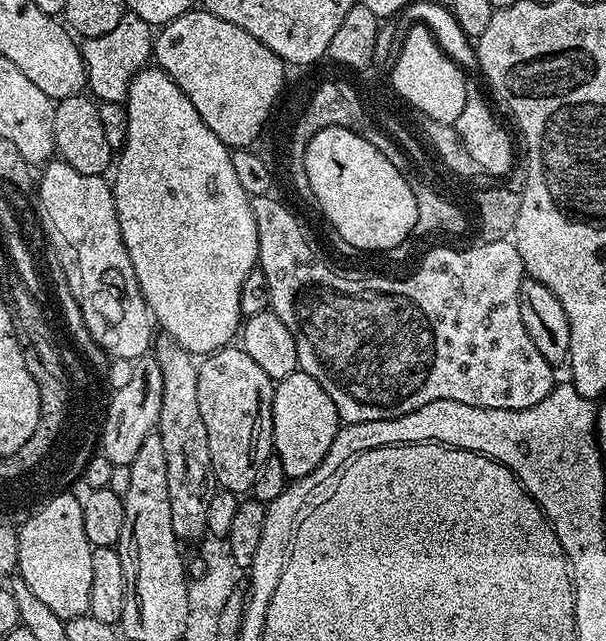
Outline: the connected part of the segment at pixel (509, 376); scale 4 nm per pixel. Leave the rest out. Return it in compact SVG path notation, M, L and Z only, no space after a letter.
M272 194L251 197L254 222L258 226L258 267L262 270L262 274L266 274L266 286L270 290L270 308L278 318L282 318L282 322L286 322L286 330L294 334L294 346L298 346L299 371L310 374L310 378L314 378L314 382L318 382L318 386L322 386L322 390L330 394L330 402L334 402L344 424L393 420L426 406L428 400L438 402L449 397L454 402L462 402L466 406L482 406L494 410L522 410L524 407L529 408L542 402L542 398L550 394L554 386L554 379L552 380L554 365L546 362L542 354L538 354L538 346L530 342L530 334L526 334L526 326L522 326L520 284L492 284L494 278L506 280L506 276L498 276L500 270L506 272L506 268L500 268L494 262L492 264L480 262L478 249L463 253L437 251L428 255L423 271L405 275L405 280L387 280L384 276L364 276L361 280L351 280L350 277L339 276L334 269L327 268L312 253L312 248L308 245L295 214L274 197Z

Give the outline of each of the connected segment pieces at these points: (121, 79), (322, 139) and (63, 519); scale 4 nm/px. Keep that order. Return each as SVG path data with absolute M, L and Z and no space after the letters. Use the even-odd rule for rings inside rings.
M125 11L122 22L110 34L90 36L83 41L82 51L88 82L87 91L100 102L121 102L128 95L128 84L141 68L149 67L154 56L154 28L138 14Z
M351 127L319 130L310 137L309 145L306 146L305 170L302 176L303 179L308 179L308 188L312 191L321 214L328 219L328 224L334 231L340 232L349 249L355 244L398 246L407 241L412 207L406 178L402 178L397 167L381 151L376 150Z
M71 491L64 492L64 500L48 503L40 515L21 523L18 528L18 574L34 590L45 606L50 606L65 622L85 615L90 602L90 558L92 543L86 538L82 526L81 497Z

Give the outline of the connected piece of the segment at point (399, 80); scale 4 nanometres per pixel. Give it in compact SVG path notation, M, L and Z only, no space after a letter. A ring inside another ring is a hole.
M416 22L411 27L400 44L396 65L391 65L390 84L394 90L405 92L408 100L424 108L428 116L437 116L442 122L449 118L456 120L458 114L462 114L462 106L466 106L466 86L469 83L466 73L442 51L426 25Z

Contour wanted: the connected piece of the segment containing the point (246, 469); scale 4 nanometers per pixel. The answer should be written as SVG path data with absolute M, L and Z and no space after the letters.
M229 346L210 352L199 361L196 369L198 378L198 411L202 414L202 422L206 425L206 442L210 446L210 462L214 470L217 485L227 492L237 494L251 493L254 478L258 478L258 470L273 455L272 446L272 389L274 382L246 354L243 347Z

